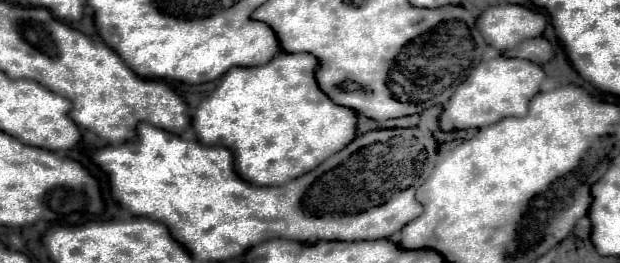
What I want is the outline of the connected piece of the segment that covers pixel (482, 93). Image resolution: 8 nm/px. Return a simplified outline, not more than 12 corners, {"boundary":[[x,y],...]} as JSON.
{"boundary":[[519,58],[471,70],[439,114],[443,132],[523,116],[545,72]]}

